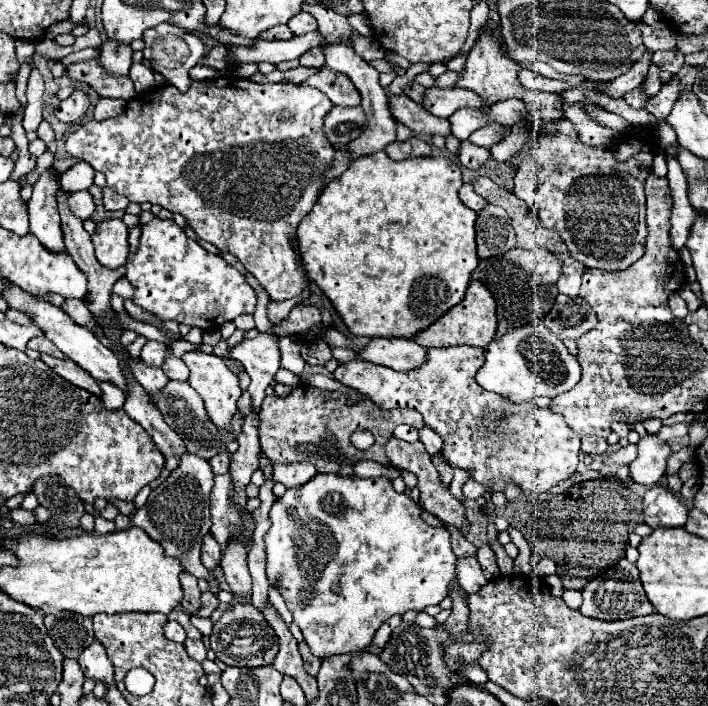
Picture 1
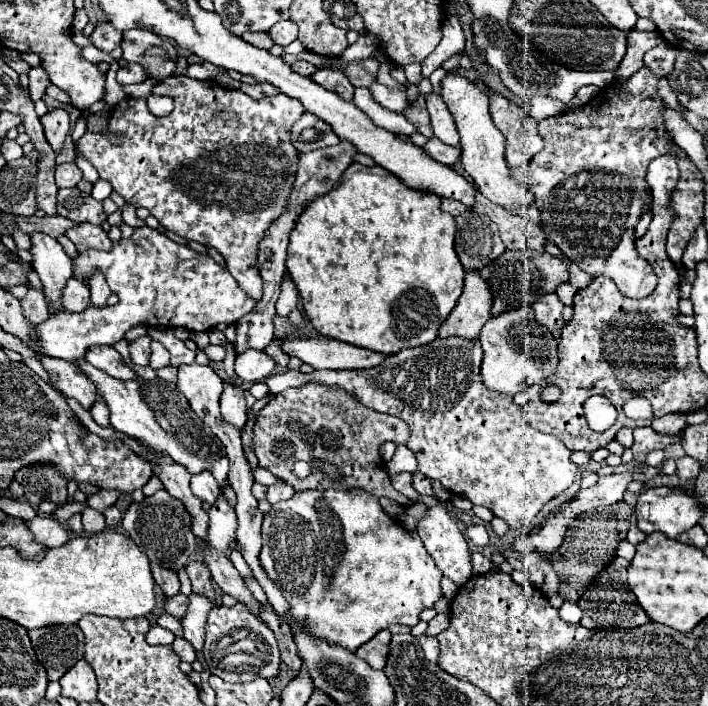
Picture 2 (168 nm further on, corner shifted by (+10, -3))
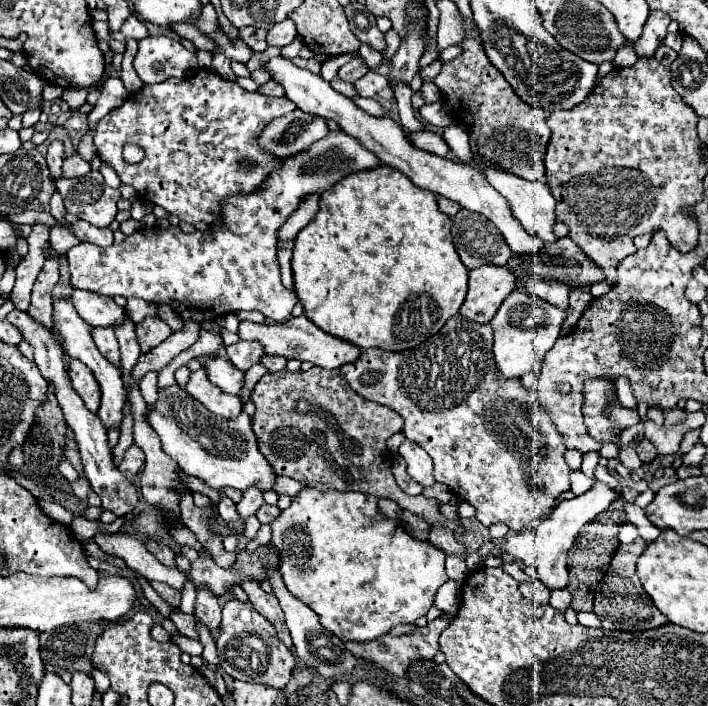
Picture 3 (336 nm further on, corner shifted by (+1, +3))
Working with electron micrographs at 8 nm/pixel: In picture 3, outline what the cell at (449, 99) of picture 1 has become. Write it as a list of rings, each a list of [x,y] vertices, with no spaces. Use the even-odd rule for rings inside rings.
[[[367,72],[363,78],[359,78],[359,82],[353,84],[355,86],[355,92],[359,96],[365,96],[365,98],[373,98],[379,90],[387,88],[387,78],[377,74],[377,72]]]

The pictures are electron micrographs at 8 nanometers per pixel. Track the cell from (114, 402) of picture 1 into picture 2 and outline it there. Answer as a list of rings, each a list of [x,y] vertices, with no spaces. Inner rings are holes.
[[[96,400],[96,402],[94,402],[94,406],[90,408],[90,414],[92,414],[92,418],[94,418],[100,426],[108,426],[108,424],[110,424],[110,422],[108,422],[110,410],[108,410],[108,406],[106,406],[102,400]]]

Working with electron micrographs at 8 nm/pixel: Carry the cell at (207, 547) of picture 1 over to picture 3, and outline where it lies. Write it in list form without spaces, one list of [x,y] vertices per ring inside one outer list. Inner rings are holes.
[[[201,588],[197,592],[197,600],[195,600],[195,612],[193,612],[195,620],[205,624],[215,638],[219,638],[219,622],[221,622],[221,606],[219,606],[219,598],[215,598],[209,590]]]

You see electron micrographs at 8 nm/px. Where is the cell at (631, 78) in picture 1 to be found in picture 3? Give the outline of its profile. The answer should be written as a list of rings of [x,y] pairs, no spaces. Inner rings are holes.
[[[653,10],[649,14],[649,18],[643,26],[641,38],[637,42],[633,42],[639,58],[651,58],[655,54],[655,50],[663,44],[669,22],[671,22],[671,18],[667,18],[667,14],[661,10]]]

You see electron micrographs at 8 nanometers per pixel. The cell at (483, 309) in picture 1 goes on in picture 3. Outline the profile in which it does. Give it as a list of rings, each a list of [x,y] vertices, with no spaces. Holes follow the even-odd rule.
[[[481,266],[469,270],[469,288],[459,314],[473,322],[487,324],[513,288],[515,276],[505,266]]]

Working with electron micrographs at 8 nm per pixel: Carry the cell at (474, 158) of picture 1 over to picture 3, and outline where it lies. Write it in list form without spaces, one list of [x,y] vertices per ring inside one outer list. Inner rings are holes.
[[[407,132],[407,136],[411,138],[411,144],[415,144],[415,148],[419,148],[419,150],[427,150],[427,152],[437,154],[437,156],[447,156],[447,152],[449,152],[449,146],[445,144],[445,140],[439,134]]]

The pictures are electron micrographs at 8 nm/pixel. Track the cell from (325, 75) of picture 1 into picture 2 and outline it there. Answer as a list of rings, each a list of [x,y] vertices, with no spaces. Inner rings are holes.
[[[316,70],[312,74],[312,80],[328,88],[330,92],[336,92],[346,102],[352,102],[354,98],[354,86],[348,82],[348,78],[340,70]]]

